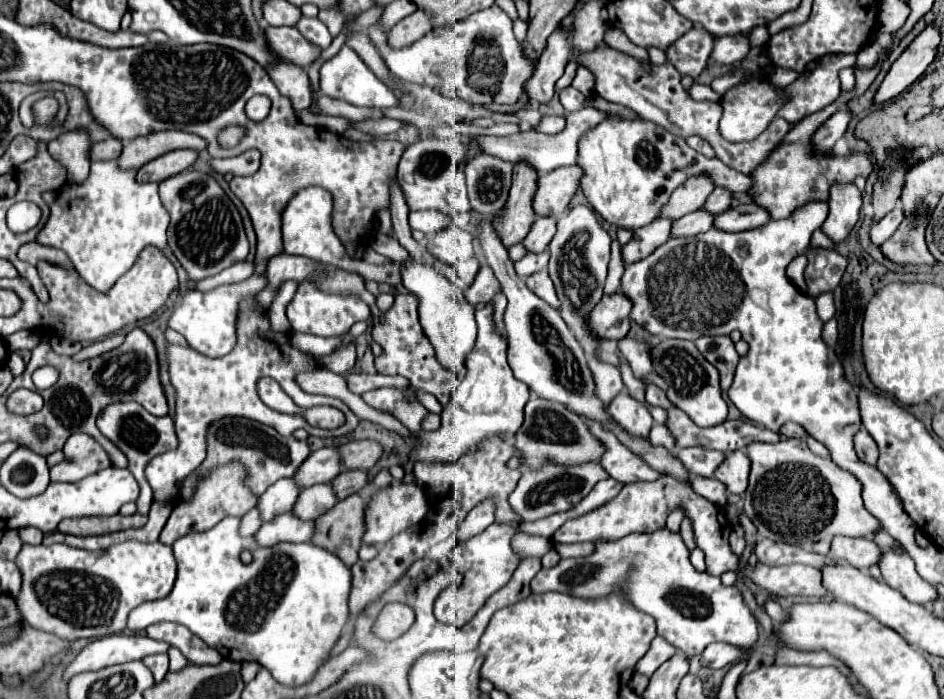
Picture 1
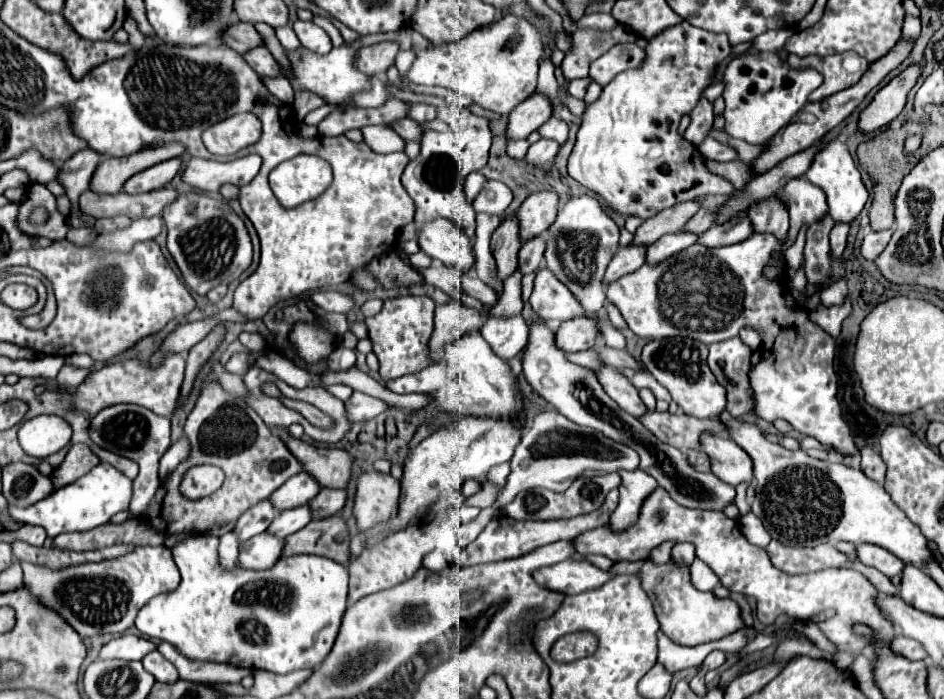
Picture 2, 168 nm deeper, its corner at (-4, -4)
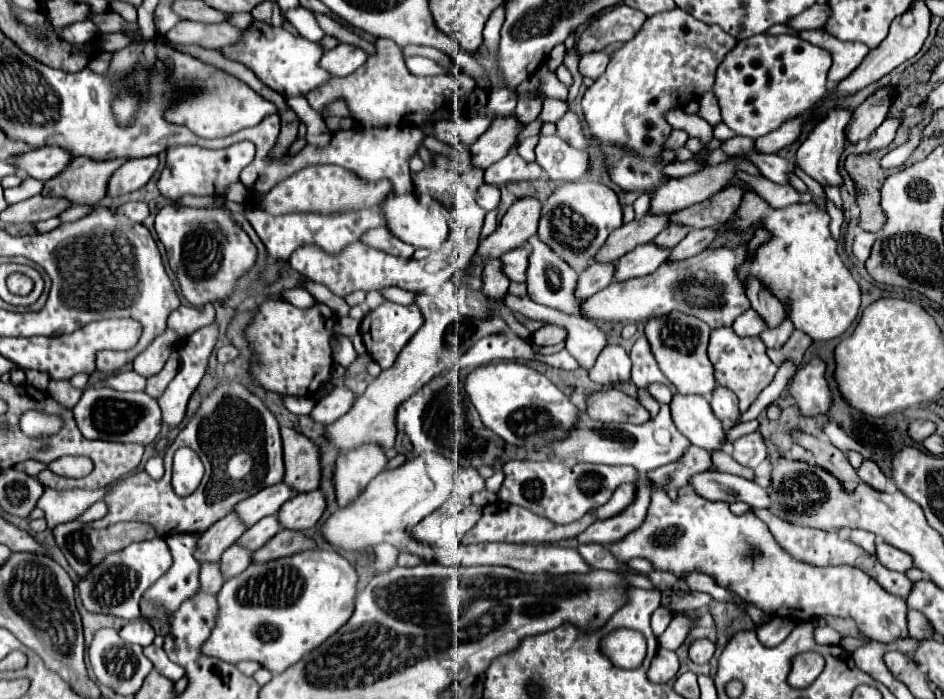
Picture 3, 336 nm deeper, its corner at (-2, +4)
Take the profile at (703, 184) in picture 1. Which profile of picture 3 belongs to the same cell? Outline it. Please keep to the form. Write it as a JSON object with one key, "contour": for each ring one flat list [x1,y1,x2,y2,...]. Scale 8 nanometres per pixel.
{"contour":[[645,214,643,218,635,218,633,222,623,224,607,238,605,246,597,252,595,262,617,262,617,258,631,252,633,248,651,242,663,228,667,228,667,220,669,216]]}

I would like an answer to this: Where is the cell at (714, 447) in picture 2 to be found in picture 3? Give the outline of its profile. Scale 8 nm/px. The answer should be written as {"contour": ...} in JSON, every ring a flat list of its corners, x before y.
{"contour":[[675,394,669,408,677,430,687,436,695,446,705,448,707,452,729,450,721,420,713,414,707,398,693,394]]}

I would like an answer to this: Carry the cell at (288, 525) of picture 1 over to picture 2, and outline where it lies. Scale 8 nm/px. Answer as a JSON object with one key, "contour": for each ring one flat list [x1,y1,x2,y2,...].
{"contour":[[269,532,249,538,239,548,239,566,247,570,267,570,283,554,285,538,275,538]]}

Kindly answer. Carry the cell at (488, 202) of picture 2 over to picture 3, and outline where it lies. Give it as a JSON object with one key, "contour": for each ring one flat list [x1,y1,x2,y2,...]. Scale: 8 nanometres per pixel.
{"contour":[[483,184,477,194,475,194,475,202,483,208,483,210,493,210,499,206,499,198,501,198,501,192,497,186,491,186,491,184]]}

